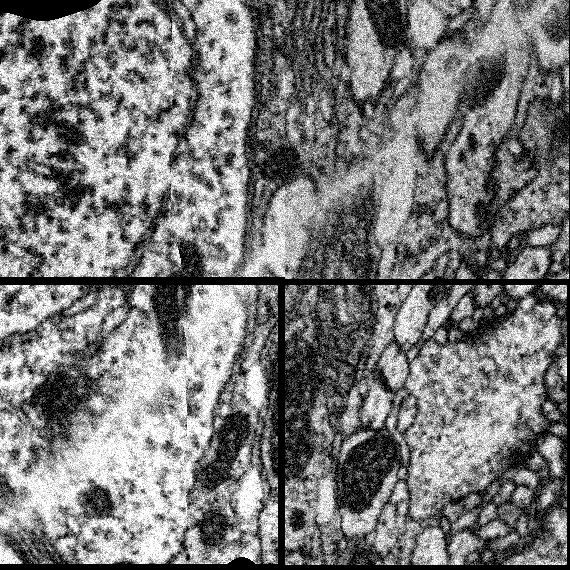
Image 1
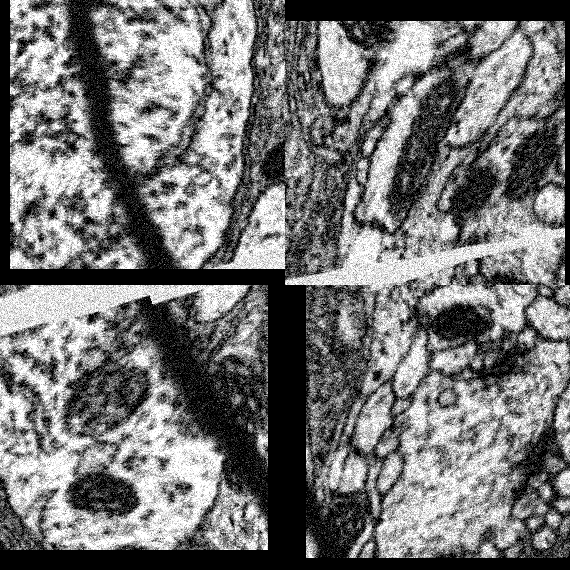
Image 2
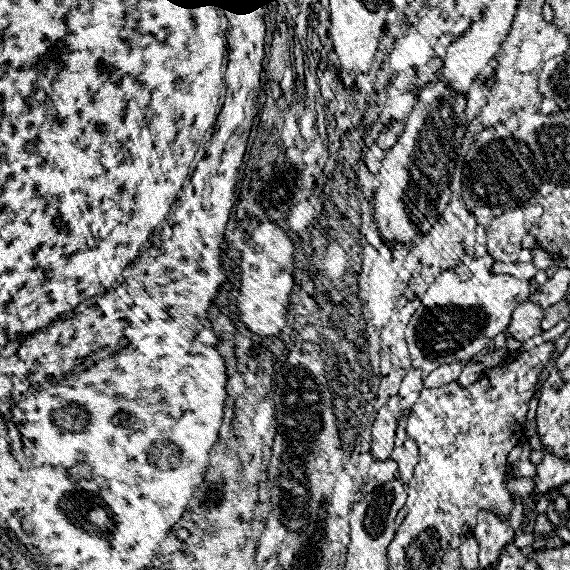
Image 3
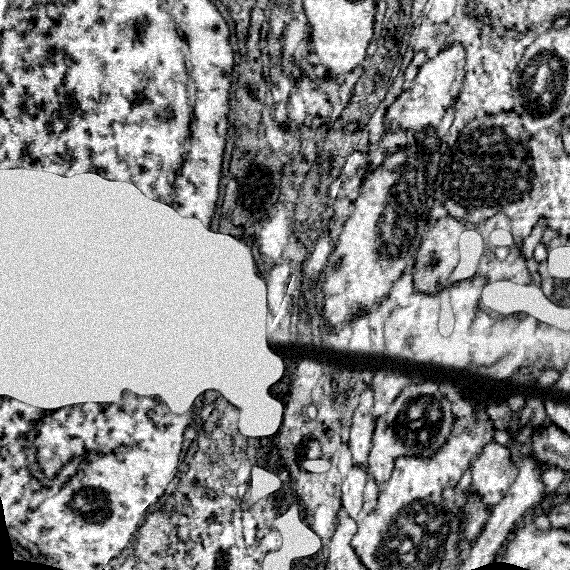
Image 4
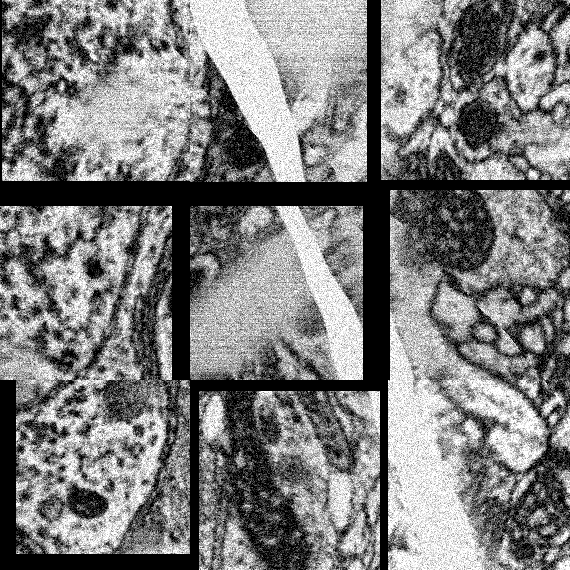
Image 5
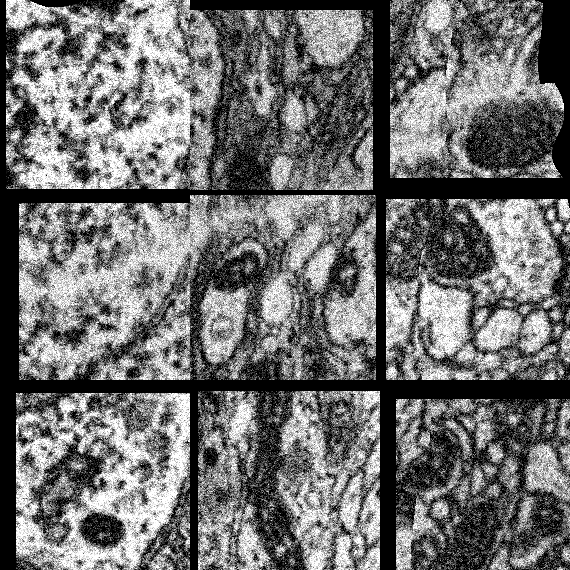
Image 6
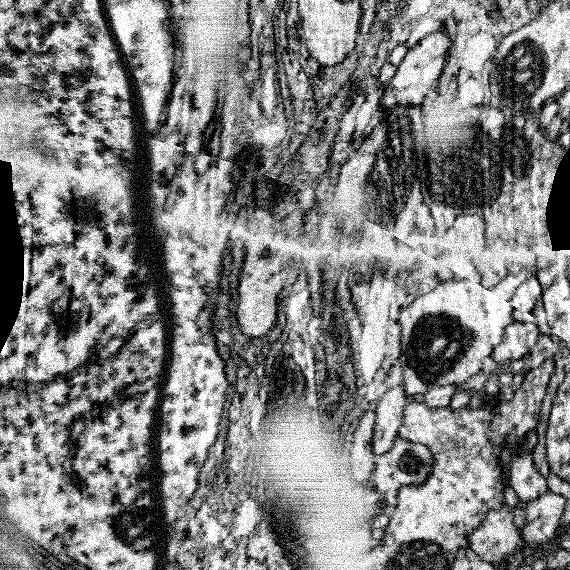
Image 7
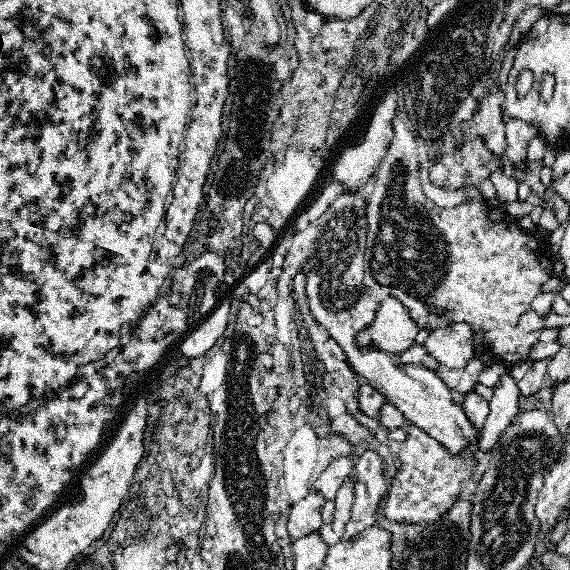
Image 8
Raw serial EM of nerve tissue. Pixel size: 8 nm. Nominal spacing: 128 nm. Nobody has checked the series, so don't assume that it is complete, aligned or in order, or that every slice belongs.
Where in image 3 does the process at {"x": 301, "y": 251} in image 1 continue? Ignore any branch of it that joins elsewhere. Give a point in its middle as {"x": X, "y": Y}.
{"x": 268, "y": 272}

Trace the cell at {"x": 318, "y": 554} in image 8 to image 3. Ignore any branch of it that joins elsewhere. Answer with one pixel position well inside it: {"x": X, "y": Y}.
{"x": 380, "y": 472}

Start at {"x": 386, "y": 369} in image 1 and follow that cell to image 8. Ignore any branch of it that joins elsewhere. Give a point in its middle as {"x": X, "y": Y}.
{"x": 305, "y": 518}

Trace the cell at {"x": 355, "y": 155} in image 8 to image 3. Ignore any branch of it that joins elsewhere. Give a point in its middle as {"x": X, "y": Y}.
{"x": 477, "y": 47}

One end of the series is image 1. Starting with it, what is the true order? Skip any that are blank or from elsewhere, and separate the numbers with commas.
1, 2, 3, 7, 4, 6, 5, 8

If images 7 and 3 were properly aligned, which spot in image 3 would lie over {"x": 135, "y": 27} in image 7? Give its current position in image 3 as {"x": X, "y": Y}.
{"x": 196, "y": 28}

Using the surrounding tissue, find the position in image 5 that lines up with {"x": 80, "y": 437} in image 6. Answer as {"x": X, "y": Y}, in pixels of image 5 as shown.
{"x": 77, "y": 423}

